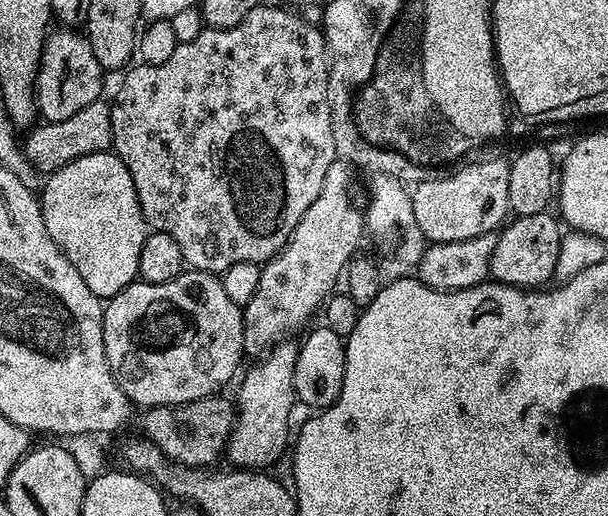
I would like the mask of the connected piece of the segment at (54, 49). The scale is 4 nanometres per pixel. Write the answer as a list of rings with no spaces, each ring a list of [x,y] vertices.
[[[79,30],[59,31],[63,32],[52,31],[47,37],[35,83],[35,101],[39,104],[39,116],[44,121],[61,122],[104,95],[105,69],[97,62],[97,54],[93,54],[93,46],[86,35]]]

